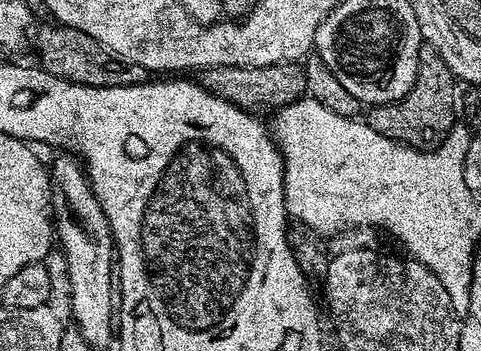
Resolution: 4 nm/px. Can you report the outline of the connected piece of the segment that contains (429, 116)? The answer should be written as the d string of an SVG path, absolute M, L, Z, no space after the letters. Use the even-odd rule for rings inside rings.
M421 45L414 88L410 88L410 92L406 92L402 100L371 107L366 115L368 126L395 142L406 142L417 148L431 148L443 142L444 137L458 125L456 86L458 87L458 80L450 72L450 68L446 68L446 60L438 56L433 46Z

